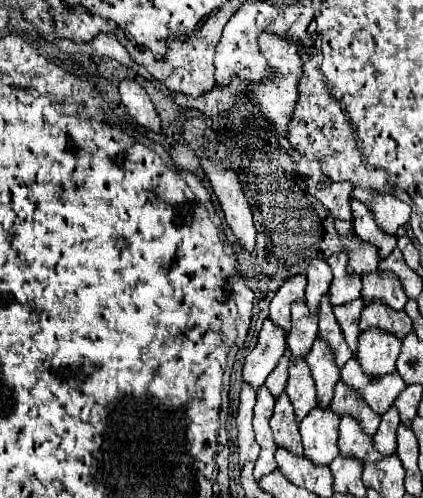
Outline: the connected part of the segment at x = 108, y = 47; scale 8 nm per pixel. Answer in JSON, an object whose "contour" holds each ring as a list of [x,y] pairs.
{"contour":[[[101,32],[101,34],[97,34],[97,38],[93,40],[93,50],[95,50],[95,54],[99,54],[99,56],[111,56],[111,58],[119,60],[121,64],[125,64],[125,66],[133,68],[135,72],[139,72],[143,78],[153,80],[151,74],[149,74],[143,66],[139,66],[137,62],[133,62],[133,58],[129,56],[129,52],[123,48],[123,44],[117,40],[117,36],[111,34],[111,32]]]}

